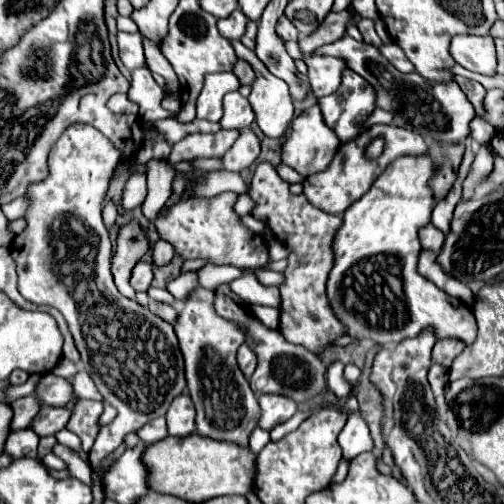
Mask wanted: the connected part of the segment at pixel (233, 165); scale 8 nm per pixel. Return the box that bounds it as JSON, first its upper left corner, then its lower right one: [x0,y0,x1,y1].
[224,128,260,172]

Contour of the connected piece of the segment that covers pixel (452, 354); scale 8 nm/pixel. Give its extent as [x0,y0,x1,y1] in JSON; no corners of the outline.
[432,338,464,368]

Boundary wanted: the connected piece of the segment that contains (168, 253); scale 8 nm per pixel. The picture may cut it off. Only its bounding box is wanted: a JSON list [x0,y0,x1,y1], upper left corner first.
[152,240,174,266]

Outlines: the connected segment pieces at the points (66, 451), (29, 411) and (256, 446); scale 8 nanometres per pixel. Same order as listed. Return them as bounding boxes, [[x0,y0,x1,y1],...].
[[52,444,92,486],[10,396,40,430],[248,428,270,454]]

